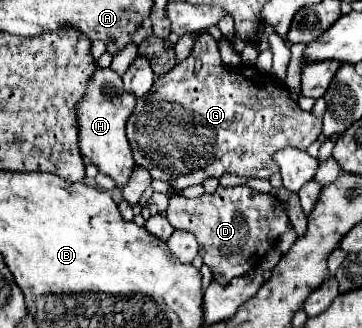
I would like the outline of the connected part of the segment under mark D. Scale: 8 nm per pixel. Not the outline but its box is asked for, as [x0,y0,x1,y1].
[166,186,294,284]

